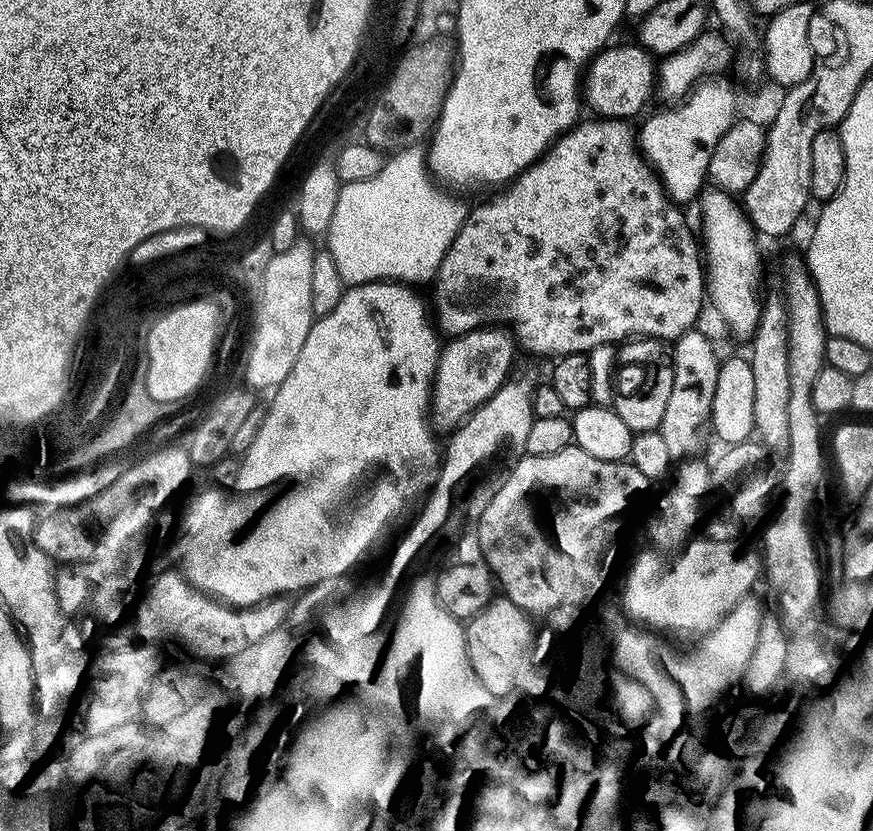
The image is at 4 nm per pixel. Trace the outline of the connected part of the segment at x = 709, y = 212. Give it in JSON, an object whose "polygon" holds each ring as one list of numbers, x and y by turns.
{"polygon":[[708,188,701,193,701,202,707,299,736,337,751,339,756,332,762,307,761,299,758,298,760,250,756,232,743,207,731,193,719,188]]}

